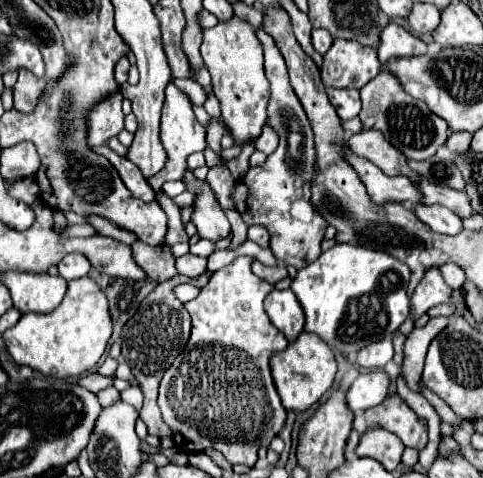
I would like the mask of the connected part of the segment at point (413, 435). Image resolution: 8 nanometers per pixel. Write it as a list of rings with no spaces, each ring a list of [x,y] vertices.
[[[399,395],[387,397],[373,409],[365,409],[361,415],[355,417],[353,427],[359,435],[367,433],[373,427],[387,429],[395,433],[405,447],[413,447],[417,451],[425,449],[427,445],[427,427]]]

